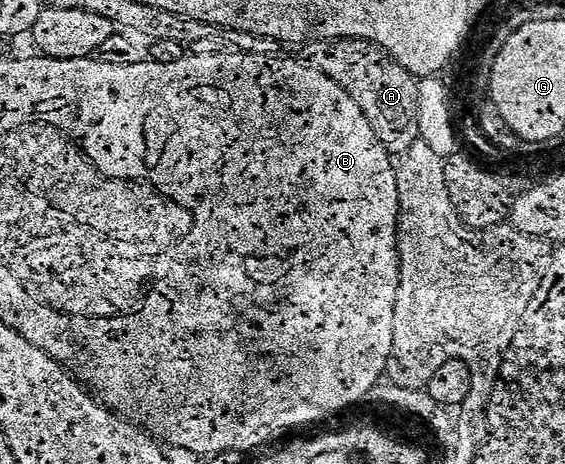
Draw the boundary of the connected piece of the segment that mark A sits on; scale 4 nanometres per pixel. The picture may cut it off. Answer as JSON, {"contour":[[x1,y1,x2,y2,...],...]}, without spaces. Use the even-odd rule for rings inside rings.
{"contour":[[338,38,330,42,310,42,299,51,299,61,306,63,310,68,330,76,362,108,366,120,370,120,370,128,378,136,378,140,384,145,389,154,399,156,408,149,415,147,420,139,420,83,402,64,398,64,387,54,381,46,373,42,363,42,361,38]]}

